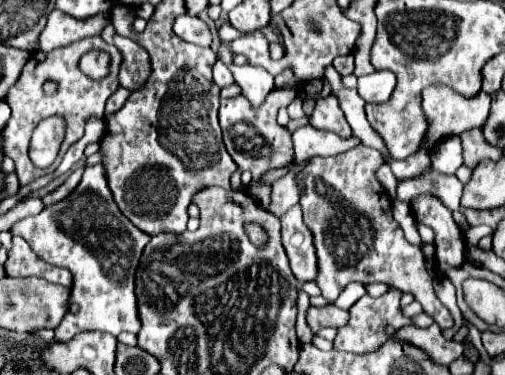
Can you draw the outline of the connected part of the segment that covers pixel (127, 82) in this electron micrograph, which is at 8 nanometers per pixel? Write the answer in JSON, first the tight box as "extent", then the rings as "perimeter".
{"extent":[101,24,151,90],"perimeter":[[[111,24],[103,30],[101,38],[105,42],[117,46],[123,54],[123,62],[119,68],[119,86],[123,86],[127,90],[139,88],[139,84],[143,84],[143,80],[147,80],[147,72],[151,70],[145,48],[139,48],[139,44],[135,44],[131,38],[119,36]]]}

